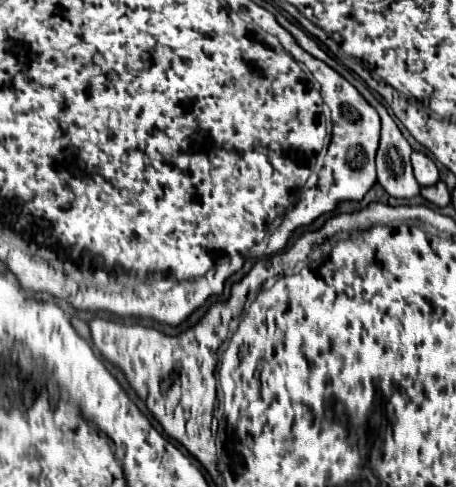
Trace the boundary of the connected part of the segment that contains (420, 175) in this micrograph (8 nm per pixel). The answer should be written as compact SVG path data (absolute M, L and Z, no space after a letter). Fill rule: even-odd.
M413 152L411 154L411 162L413 162L413 170L415 170L415 178L421 186L433 186L439 180L439 172L437 166L433 164L431 158L427 158L423 152Z

